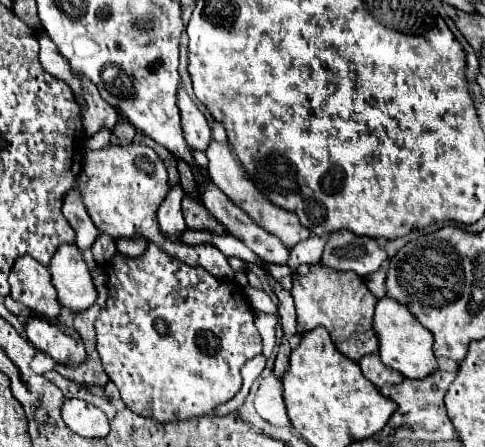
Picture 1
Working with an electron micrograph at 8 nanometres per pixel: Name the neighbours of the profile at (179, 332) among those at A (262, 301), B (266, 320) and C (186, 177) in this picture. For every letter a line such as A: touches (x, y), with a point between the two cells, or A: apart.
A: touches (251, 306)
B: touches (258, 332)
C: apart

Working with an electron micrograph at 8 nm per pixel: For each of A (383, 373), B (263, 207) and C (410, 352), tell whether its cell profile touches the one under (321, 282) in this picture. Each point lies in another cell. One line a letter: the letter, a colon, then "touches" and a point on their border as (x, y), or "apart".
A: touches (366, 355)
B: apart
C: touches (372, 327)

